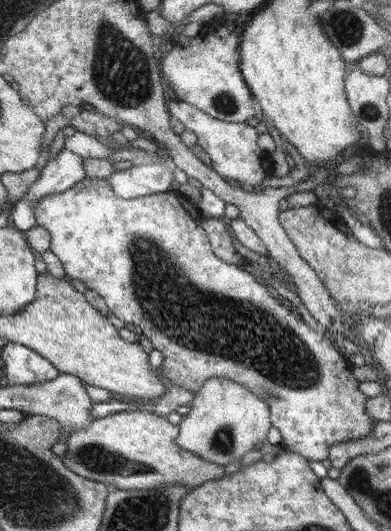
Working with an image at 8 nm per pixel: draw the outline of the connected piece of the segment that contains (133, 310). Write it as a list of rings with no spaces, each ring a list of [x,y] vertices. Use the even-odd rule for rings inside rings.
[[[85,178],[83,181],[74,184],[70,189],[66,189],[66,191],[42,196],[42,199],[36,203],[36,207],[32,209],[32,214],[36,225],[48,231],[50,237],[49,251],[60,260],[65,276],[81,285],[83,289],[98,293],[109,312],[116,319],[124,324],[134,323],[140,329],[141,335],[150,342],[151,348],[160,353],[162,360],[158,367],[158,374],[167,386],[171,384],[180,385],[180,387],[188,389],[195,395],[203,386],[203,383],[213,377],[223,377],[224,379],[231,379],[234,383],[239,383],[242,387],[246,387],[252,395],[267,402],[272,427],[276,427],[281,435],[281,447],[285,451],[304,456],[306,460],[322,461],[322,459],[327,458],[327,449],[333,443],[367,436],[371,432],[371,425],[375,421],[368,418],[364,413],[363,407],[366,397],[356,389],[358,383],[354,381],[354,375],[350,373],[350,365],[348,365],[348,371],[346,371],[346,361],[332,349],[330,342],[326,341],[328,333],[322,337],[321,333],[308,329],[302,323],[302,317],[298,313],[294,315],[292,311],[282,307],[274,297],[270,297],[266,293],[264,285],[256,283],[256,279],[252,275],[238,269],[238,266],[234,266],[234,264],[226,265],[226,262],[222,263],[218,257],[214,257],[212,251],[210,251],[208,239],[206,239],[206,235],[200,227],[202,217],[196,211],[196,205],[192,209],[194,217],[192,217],[190,211],[186,211],[186,207],[190,207],[190,203],[184,197],[178,197],[178,193],[174,191],[156,193],[135,199],[120,199],[120,196],[117,196],[108,185],[107,180]]]

